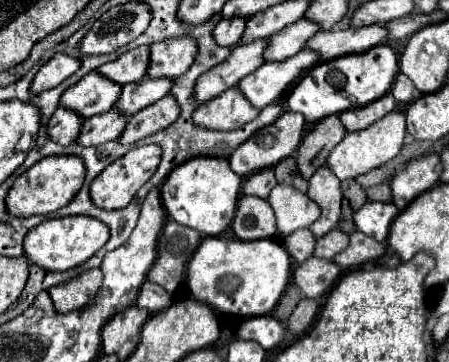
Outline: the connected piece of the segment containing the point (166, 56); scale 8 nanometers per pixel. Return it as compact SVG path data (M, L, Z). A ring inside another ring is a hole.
M174 38L156 42L150 46L150 64L146 70L148 78L176 80L194 62L196 42L190 38Z

